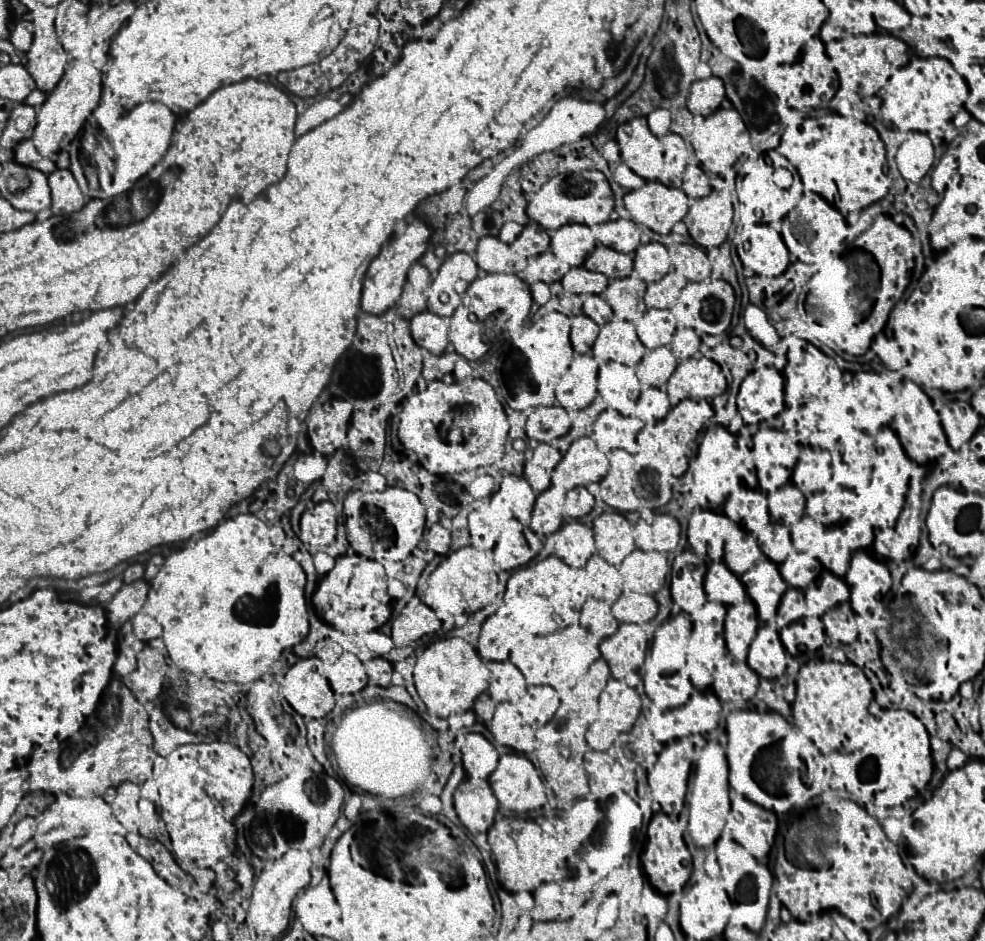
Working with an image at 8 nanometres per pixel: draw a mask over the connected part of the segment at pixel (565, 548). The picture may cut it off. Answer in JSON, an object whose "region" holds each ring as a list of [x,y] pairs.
{"region":[[[580,520],[566,522],[556,532],[556,556],[560,556],[566,564],[578,568],[596,552],[594,530],[590,524]]]}

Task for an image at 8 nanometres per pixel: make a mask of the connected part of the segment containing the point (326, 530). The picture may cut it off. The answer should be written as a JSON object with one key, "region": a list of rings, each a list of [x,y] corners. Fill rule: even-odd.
{"region":[[[318,502],[300,516],[300,534],[314,548],[326,548],[336,538],[336,508],[332,502]]]}

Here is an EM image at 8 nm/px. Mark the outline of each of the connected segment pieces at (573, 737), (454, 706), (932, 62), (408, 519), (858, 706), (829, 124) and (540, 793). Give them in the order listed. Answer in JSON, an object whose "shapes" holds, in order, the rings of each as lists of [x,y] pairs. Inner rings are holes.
{"shapes":[[[[602,658],[596,660],[590,666],[590,670],[572,688],[572,692],[570,692],[572,698],[564,700],[564,706],[558,708],[556,716],[548,724],[544,724],[536,730],[536,750],[534,752],[538,758],[538,766],[560,800],[570,802],[570,800],[576,800],[576,798],[582,798],[588,794],[588,776],[582,770],[582,760],[584,760],[584,754],[588,752],[584,732],[596,720],[598,696],[600,696],[602,688],[606,686],[608,678],[614,678],[612,670],[608,668],[608,662],[604,662]]],[[[442,638],[432,642],[416,660],[414,684],[418,696],[426,704],[428,712],[448,716],[450,712],[466,712],[474,706],[474,700],[488,688],[490,672],[486,662],[476,654],[472,644],[462,638]]],[[[912,58],[910,64],[900,68],[900,78],[894,92],[882,102],[880,116],[884,122],[890,122],[894,128],[904,132],[932,132],[952,120],[964,108],[966,98],[968,84],[946,58]]],[[[386,488],[382,492],[354,490],[346,500],[346,522],[352,520],[350,536],[362,554],[382,564],[404,560],[424,534],[424,508],[416,494],[404,488]]],[[[812,662],[802,666],[802,670],[796,676],[796,700],[792,706],[792,718],[796,728],[802,728],[802,732],[818,746],[822,754],[828,752],[854,752],[862,744],[862,728],[864,718],[868,712],[868,704],[872,700],[872,688],[868,678],[850,662],[838,664],[838,662]]],[[[840,114],[812,118],[800,128],[784,132],[780,152],[796,166],[806,190],[820,194],[842,212],[866,208],[890,192],[892,184],[888,184],[886,176],[884,142],[872,126],[860,120],[850,120]]],[[[516,752],[502,754],[496,770],[488,778],[500,806],[514,812],[528,812],[546,802],[544,784],[534,764]]]]}

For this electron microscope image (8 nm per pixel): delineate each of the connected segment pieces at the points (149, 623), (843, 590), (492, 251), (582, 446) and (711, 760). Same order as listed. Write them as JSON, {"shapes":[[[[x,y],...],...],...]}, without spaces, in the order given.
{"shapes":[[[[136,612],[136,616],[132,618],[132,630],[134,630],[134,636],[138,638],[138,640],[142,640],[142,642],[146,642],[146,640],[152,640],[152,638],[156,638],[156,636],[160,636],[160,624],[152,618],[152,616],[148,616],[146,612]]],[[[824,570],[804,590],[804,598],[806,598],[806,604],[808,604],[810,612],[814,616],[820,616],[820,614],[832,610],[834,606],[850,600],[850,592],[848,592],[848,586],[840,578],[836,578],[834,574]]],[[[482,236],[474,252],[474,260],[484,272],[520,274],[524,270],[524,260],[498,236]]],[[[584,436],[572,442],[568,452],[560,460],[558,468],[554,468],[552,484],[564,486],[564,488],[586,486],[606,476],[608,468],[610,464],[606,454],[594,444],[592,438]]],[[[712,744],[708,750],[698,758],[694,776],[690,780],[688,788],[688,832],[692,842],[698,848],[708,848],[712,846],[726,824],[726,818],[732,810],[730,800],[728,800],[728,762],[726,762],[726,752],[722,746]]]]}

